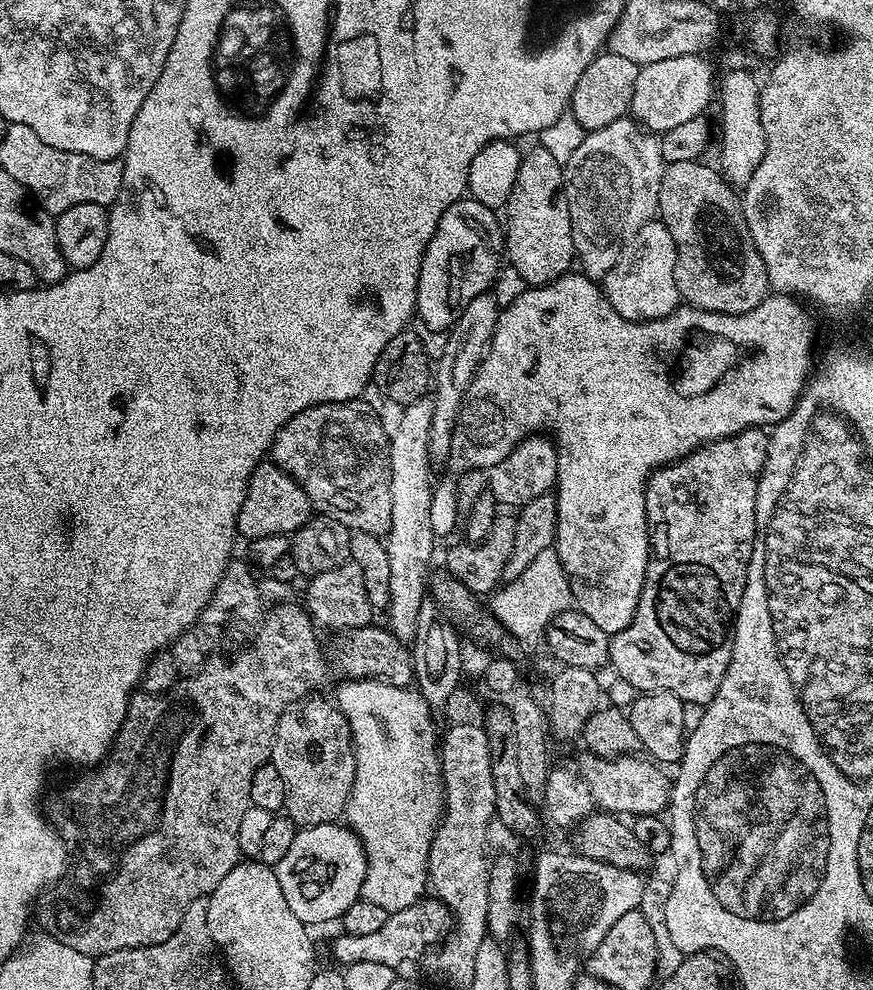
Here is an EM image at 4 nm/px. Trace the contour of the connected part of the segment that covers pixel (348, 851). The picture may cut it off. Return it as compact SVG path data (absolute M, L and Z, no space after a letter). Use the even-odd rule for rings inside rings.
M333 822L319 824L313 828L300 828L290 851L283 856L282 862L278 862L274 867L278 886L282 886L282 894L290 910L294 910L294 915L306 926L313 926L312 924L328 924L331 920L339 921L346 914L346 910L350 910L350 906L354 906L354 902L361 899L360 891L366 878L367 865L364 847L356 833L343 823Z

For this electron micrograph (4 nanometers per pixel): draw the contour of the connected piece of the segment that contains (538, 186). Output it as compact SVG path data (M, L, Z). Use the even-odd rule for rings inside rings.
M533 146L529 152L525 151L521 155L518 178L514 178L514 190L510 190L510 198L506 205L507 212L506 260L514 270L518 270L518 274L522 274L525 285L549 284L573 267L576 260L576 247L572 241L570 210L564 193L564 169L551 156L550 150Z

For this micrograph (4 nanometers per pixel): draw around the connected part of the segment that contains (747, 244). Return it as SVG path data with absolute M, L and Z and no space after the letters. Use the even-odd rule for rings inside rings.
M699 159L690 162L674 162L665 167L658 190L658 219L670 230L676 247L674 282L680 291L681 301L693 308L722 314L742 314L754 310L769 295L768 271L750 238L750 226L746 226L744 206L737 189L729 184L715 167Z

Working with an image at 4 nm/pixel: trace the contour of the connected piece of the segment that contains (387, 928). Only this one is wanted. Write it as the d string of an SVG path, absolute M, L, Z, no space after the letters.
M421 898L397 912L390 912L379 930L371 934L344 932L332 944L332 956L337 965L347 966L354 962L382 962L399 969L407 960L416 960L428 947L439 945L452 930L453 913L437 898Z

